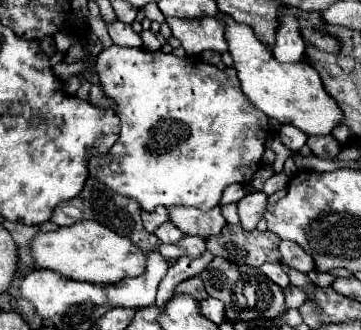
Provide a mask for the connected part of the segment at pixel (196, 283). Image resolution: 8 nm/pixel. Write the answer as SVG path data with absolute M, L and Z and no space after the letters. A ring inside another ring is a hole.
M195 275L195 277L191 277L191 279L183 281L183 283L179 283L179 285L175 287L175 293L187 293L187 295L191 295L191 297L199 299L199 301L209 297L209 295L207 295L207 291L205 291L203 279L201 279L199 275Z

